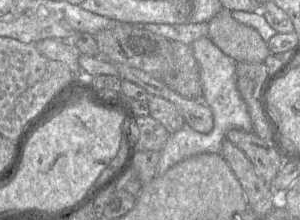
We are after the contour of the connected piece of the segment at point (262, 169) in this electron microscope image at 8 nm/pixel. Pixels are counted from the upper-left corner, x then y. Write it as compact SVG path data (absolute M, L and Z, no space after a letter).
M239 129L228 131L226 139L244 152L254 165L257 174L268 185L271 185L281 169L283 161L270 142L264 141L254 132L245 132Z

